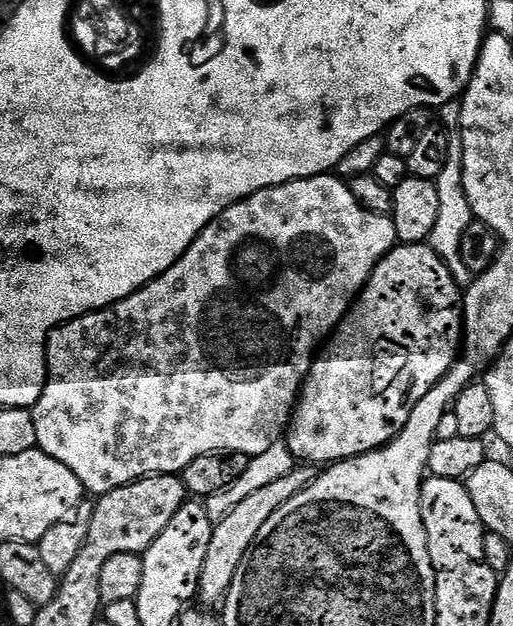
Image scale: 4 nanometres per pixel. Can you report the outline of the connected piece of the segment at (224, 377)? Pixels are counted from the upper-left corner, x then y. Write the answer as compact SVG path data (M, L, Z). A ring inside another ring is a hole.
M335 173L294 179L261 189L240 203L234 203L199 234L191 248L165 274L111 307L70 319L47 336L47 384L35 406L30 408L33 425L37 428L38 450L73 469L84 492L91 494L92 491L95 497L108 495L113 489L151 475L179 475L189 461L205 453L236 451L252 457L265 453L269 445L284 438L307 374L311 372L315 346L319 342L322 344L342 323L373 269L395 246L395 223L390 215L369 213L357 205L350 186Z

